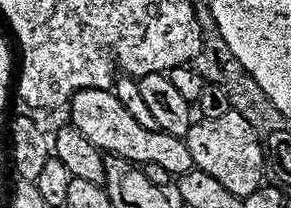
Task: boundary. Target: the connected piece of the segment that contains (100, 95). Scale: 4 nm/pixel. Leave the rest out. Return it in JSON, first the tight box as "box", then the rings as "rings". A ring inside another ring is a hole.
{"box":[69,87,195,177],"rings":[[[93,87],[77,91],[70,99],[69,111],[69,122],[72,126],[80,133],[84,133],[84,137],[88,137],[88,141],[92,141],[92,145],[96,145],[106,155],[118,155],[132,165],[144,163],[160,165],[168,169],[172,177],[195,170],[192,153],[188,153],[185,138],[169,135],[159,130],[144,129],[144,125],[140,125],[140,121],[136,121],[136,117],[132,117],[132,113],[124,109],[124,105],[120,105],[113,90]]]}

